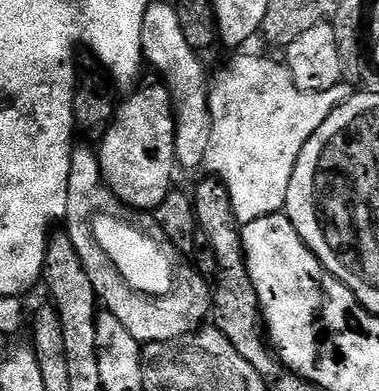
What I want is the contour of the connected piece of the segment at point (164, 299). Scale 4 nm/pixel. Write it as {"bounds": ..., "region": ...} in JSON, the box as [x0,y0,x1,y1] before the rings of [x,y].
{"bounds":[65,145,213,344],"region":[[[76,145],[71,152],[71,167],[69,168],[69,200],[65,200],[65,233],[69,240],[73,240],[73,248],[81,259],[81,265],[85,268],[85,273],[89,275],[89,280],[93,284],[98,305],[107,310],[117,320],[121,320],[122,326],[129,331],[129,336],[141,344],[149,342],[172,342],[178,338],[183,338],[196,329],[195,318],[187,310],[182,310],[183,301],[187,296],[193,294],[201,298],[203,304],[199,310],[201,317],[207,319],[212,313],[213,290],[208,279],[199,271],[188,267],[175,267],[174,256],[176,249],[164,237],[162,231],[155,230],[150,233],[155,248],[161,252],[161,256],[168,262],[167,268],[174,268],[171,283],[166,292],[147,292],[141,288],[134,290],[126,283],[125,277],[121,276],[113,261],[105,254],[100,244],[97,244],[97,237],[91,227],[93,209],[91,202],[99,202],[105,195],[103,185],[103,173],[99,167],[99,155],[94,149],[87,146]]]}

